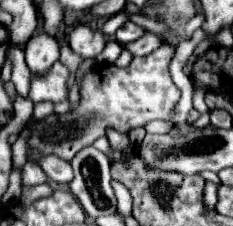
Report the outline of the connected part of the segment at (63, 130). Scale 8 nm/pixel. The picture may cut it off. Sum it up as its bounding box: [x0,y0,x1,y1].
[28,44,180,160]

